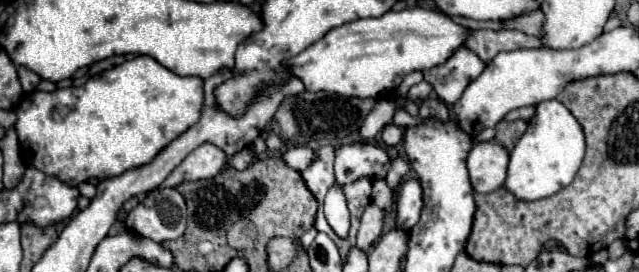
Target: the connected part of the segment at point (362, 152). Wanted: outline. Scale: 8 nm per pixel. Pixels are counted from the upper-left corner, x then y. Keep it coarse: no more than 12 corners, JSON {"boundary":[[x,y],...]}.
{"boundary":[[375,144],[341,146],[335,158],[335,184],[361,176],[385,178],[389,156]]}

